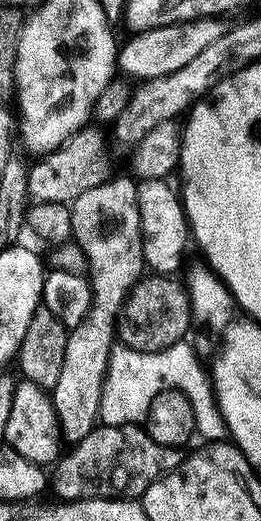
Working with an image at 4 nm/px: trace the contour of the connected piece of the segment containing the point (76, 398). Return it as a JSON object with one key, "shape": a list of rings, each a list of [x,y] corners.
{"shape":[[[116,177],[113,181],[105,179],[99,185],[82,191],[70,205],[72,236],[75,244],[85,253],[91,270],[92,305],[84,321],[69,332],[66,356],[62,358],[62,372],[58,374],[58,383],[50,391],[59,432],[63,440],[69,443],[81,441],[90,435],[92,429],[97,428],[104,376],[118,341],[120,310],[124,308],[128,292],[146,269],[144,236],[138,215],[137,182],[128,177]]]}

